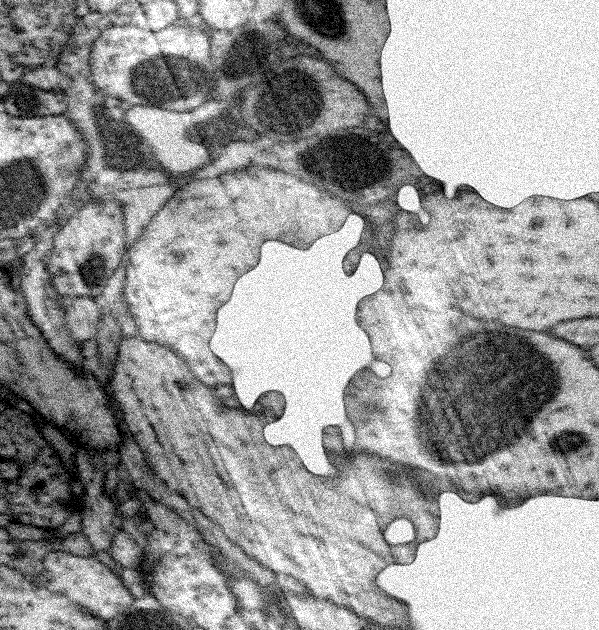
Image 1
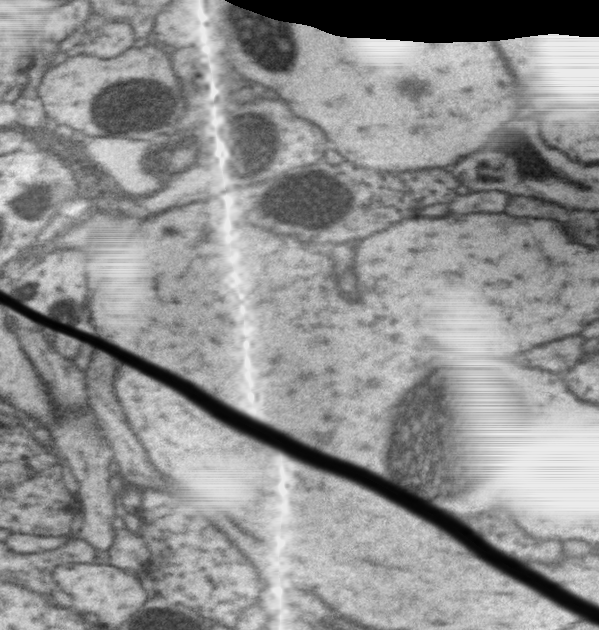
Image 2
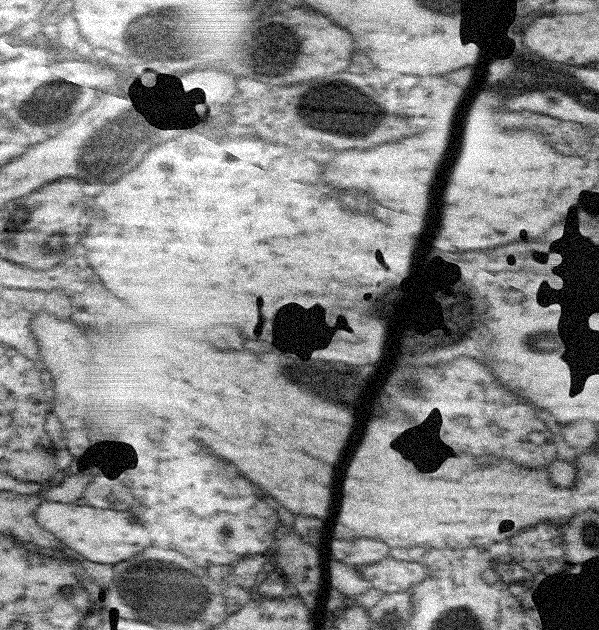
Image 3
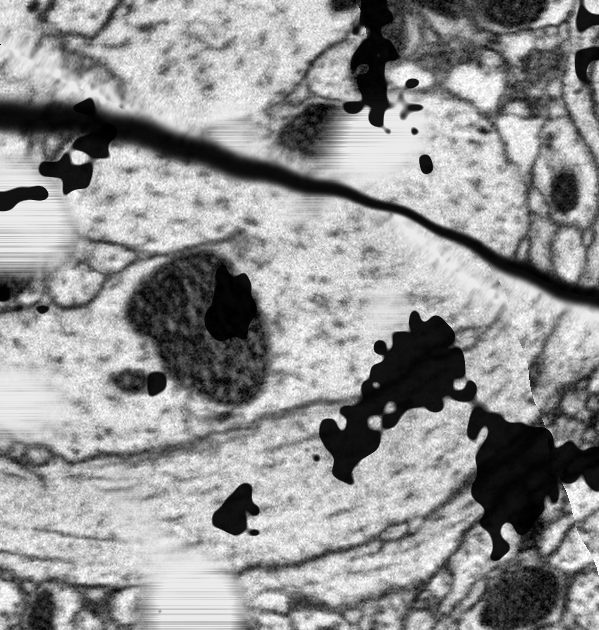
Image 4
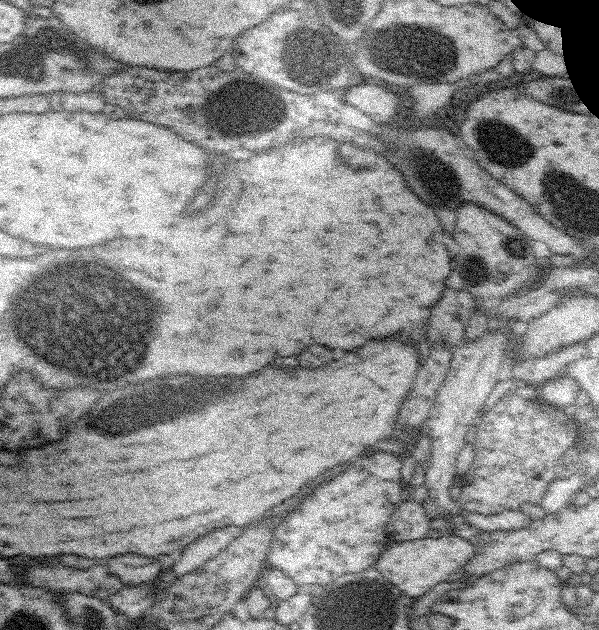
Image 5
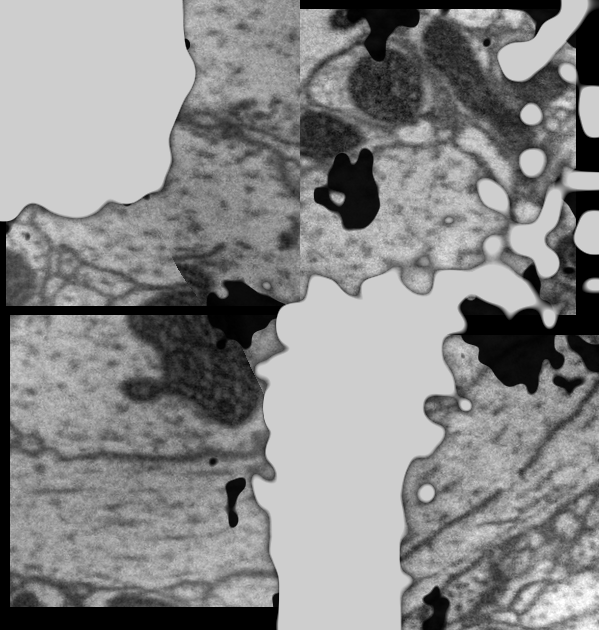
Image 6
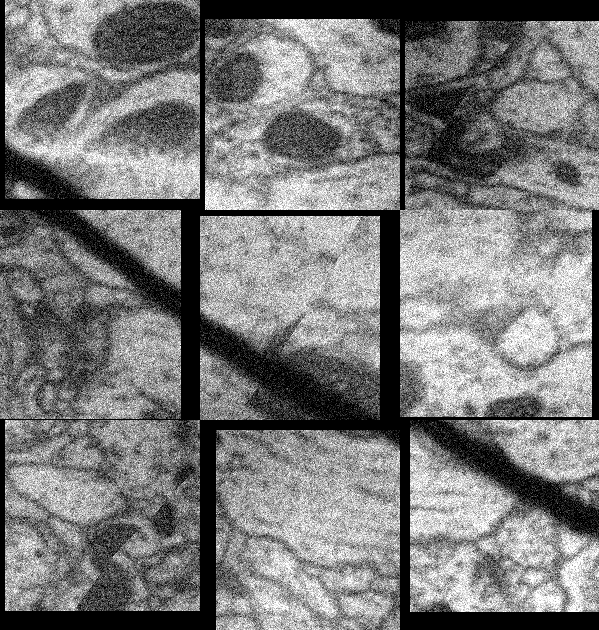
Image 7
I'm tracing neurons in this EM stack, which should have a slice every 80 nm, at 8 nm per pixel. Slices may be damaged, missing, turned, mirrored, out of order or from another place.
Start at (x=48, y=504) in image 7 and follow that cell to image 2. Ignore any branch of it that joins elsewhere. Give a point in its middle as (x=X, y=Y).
(x=114, y=597)

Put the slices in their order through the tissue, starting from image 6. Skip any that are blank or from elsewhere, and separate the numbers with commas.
6, 4, 1, 2, 5, 3, 7

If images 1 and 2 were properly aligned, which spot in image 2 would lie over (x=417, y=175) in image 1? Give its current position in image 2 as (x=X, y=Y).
(x=383, y=207)

